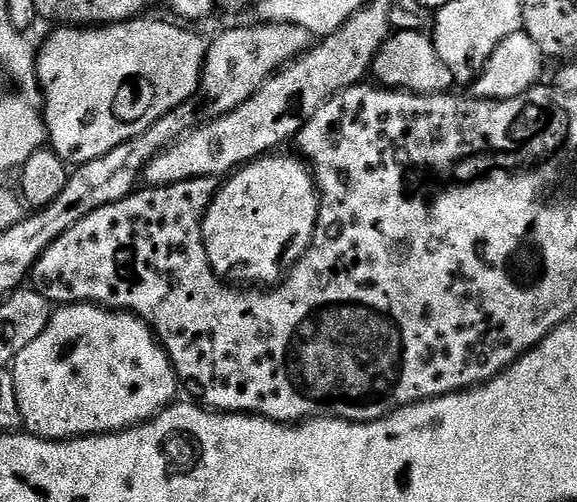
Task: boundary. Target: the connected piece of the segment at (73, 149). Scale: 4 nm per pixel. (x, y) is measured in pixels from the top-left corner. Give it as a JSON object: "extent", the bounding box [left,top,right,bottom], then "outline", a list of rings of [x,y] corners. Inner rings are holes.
{"extent":[35,18,207,166],"outline":[[[136,18],[125,20],[122,24],[108,24],[106,26],[59,26],[54,29],[55,33],[48,38],[37,52],[35,61],[35,74],[39,78],[39,87],[43,97],[43,117],[47,123],[47,139],[51,151],[56,152],[68,166],[88,164],[121,146],[121,142],[129,142],[137,138],[153,122],[157,122],[165,114],[169,114],[177,106],[181,106],[197,90],[199,79],[203,73],[203,59],[207,56],[207,44],[195,32],[190,32],[190,27],[180,26],[178,23],[166,24],[163,20],[147,20],[148,18]]]}

